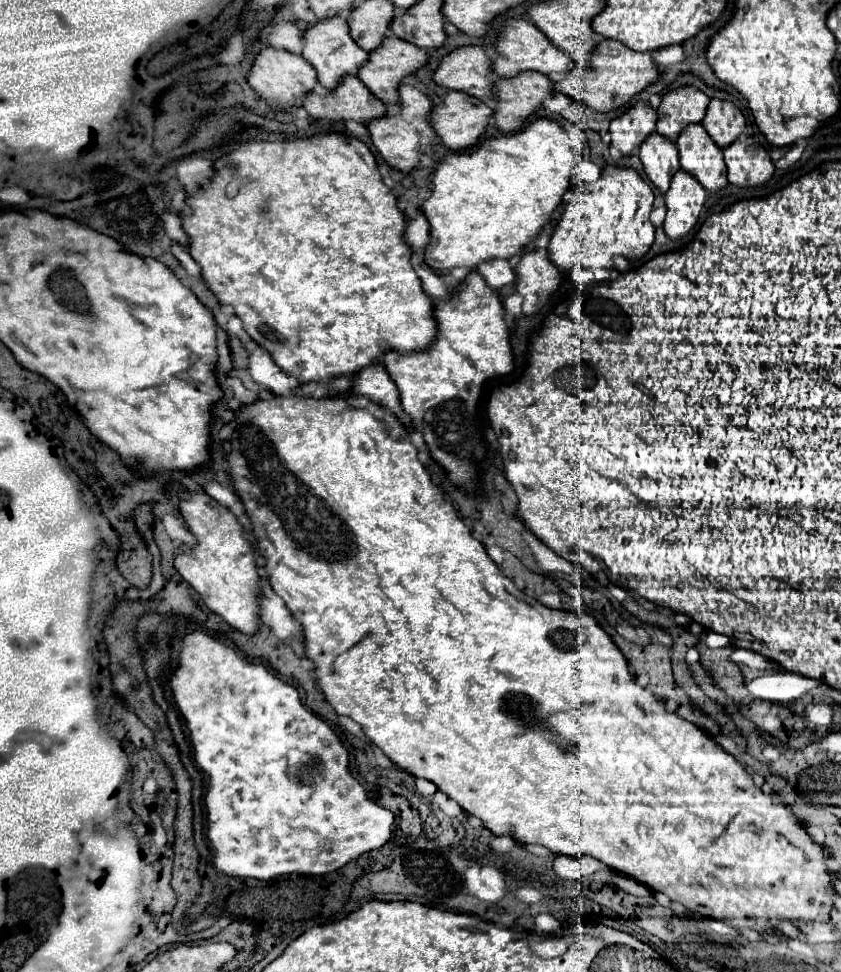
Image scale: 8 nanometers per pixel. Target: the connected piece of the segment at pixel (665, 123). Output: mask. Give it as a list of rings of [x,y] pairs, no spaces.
[[[691,86],[677,88],[665,94],[661,108],[657,112],[657,132],[669,138],[671,142],[677,142],[679,134],[685,130],[687,124],[699,124],[705,118],[707,106],[709,98]]]

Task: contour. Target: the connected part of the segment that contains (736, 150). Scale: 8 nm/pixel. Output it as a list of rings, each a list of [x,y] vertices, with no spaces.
[[[739,138],[735,146],[723,150],[729,170],[729,182],[741,188],[751,188],[771,180],[775,166],[763,146],[753,144],[751,138]]]

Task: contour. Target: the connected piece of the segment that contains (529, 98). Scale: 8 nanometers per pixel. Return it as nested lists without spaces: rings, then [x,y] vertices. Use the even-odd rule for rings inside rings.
[[[527,72],[513,80],[497,78],[495,92],[495,122],[499,130],[511,134],[521,130],[525,120],[543,106],[543,100],[555,94],[555,84],[545,74]]]

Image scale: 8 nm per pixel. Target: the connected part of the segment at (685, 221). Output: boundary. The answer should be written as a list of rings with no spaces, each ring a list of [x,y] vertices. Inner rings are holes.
[[[679,170],[671,180],[669,192],[665,194],[667,204],[667,218],[663,224],[665,234],[673,240],[687,236],[699,220],[705,198],[707,192],[703,190],[703,186],[699,186],[699,182],[691,178],[691,174]]]

